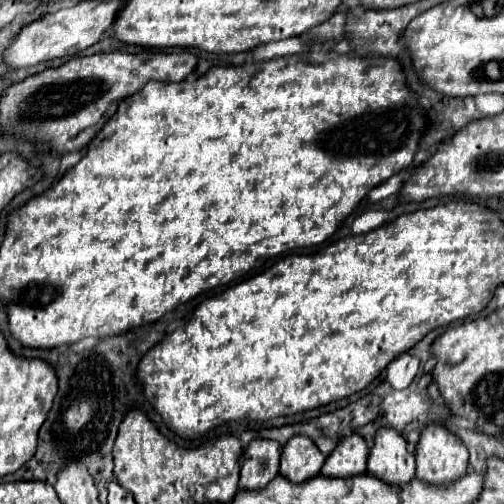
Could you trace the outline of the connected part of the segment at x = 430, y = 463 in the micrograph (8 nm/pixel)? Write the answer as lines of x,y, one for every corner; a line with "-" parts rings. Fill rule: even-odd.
437,422
423,428
415,456
417,480
421,482
449,484
467,474
467,448

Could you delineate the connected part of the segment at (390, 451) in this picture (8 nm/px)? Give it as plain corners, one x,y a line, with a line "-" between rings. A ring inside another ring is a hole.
381,428
377,432
367,474
393,486
405,486
415,478
415,458
407,452
407,444
397,430

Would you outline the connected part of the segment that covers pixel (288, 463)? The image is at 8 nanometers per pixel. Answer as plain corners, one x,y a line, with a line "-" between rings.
293,436
281,452
281,476
293,484
319,476
325,458
307,436

